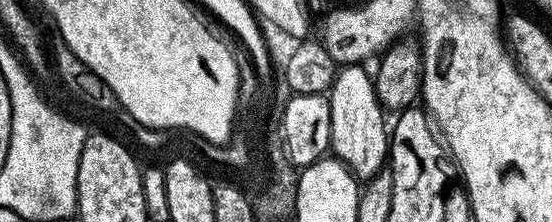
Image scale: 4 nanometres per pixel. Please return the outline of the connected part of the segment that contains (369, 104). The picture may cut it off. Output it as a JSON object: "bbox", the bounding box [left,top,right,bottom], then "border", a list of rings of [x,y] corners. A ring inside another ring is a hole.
{"bbox":[328,64,390,180],"border":[[[346,64],[334,75],[328,97],[330,100],[330,150],[359,180],[375,178],[388,162],[390,140],[388,118],[374,91],[374,80],[358,64]]]}

